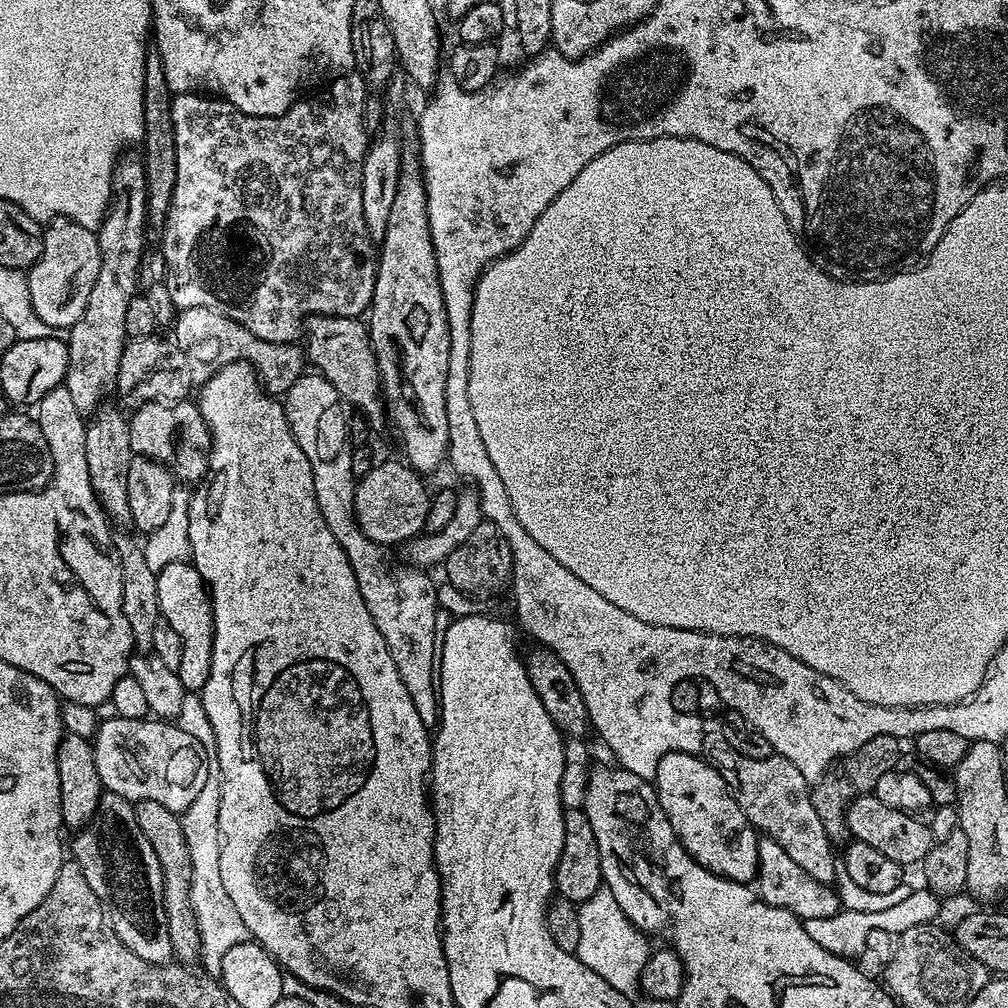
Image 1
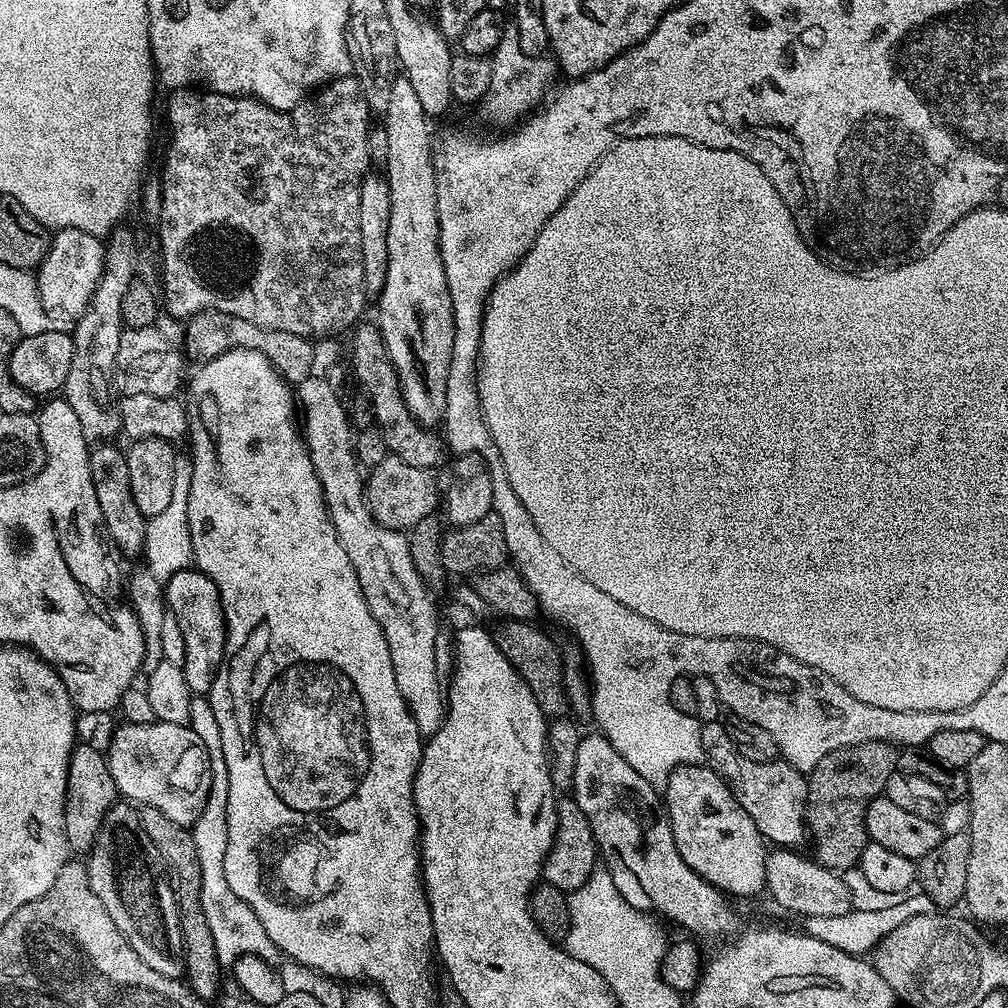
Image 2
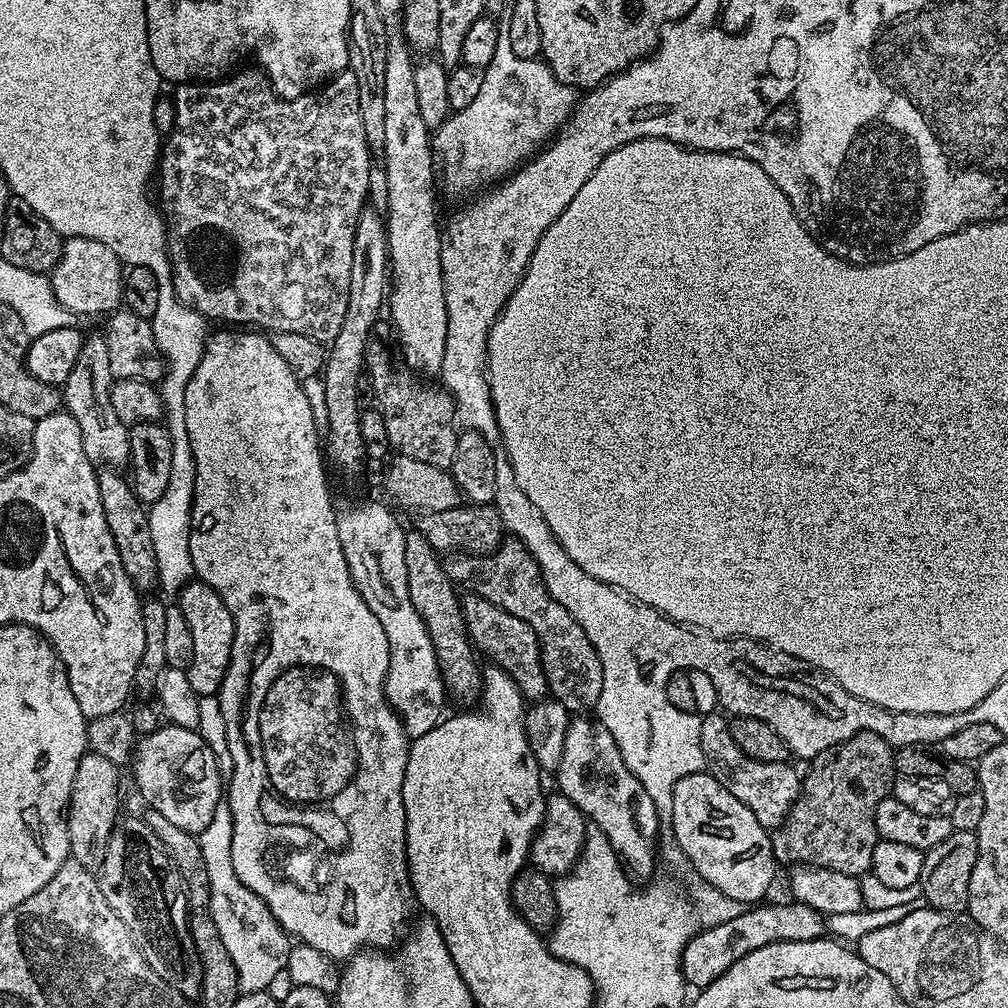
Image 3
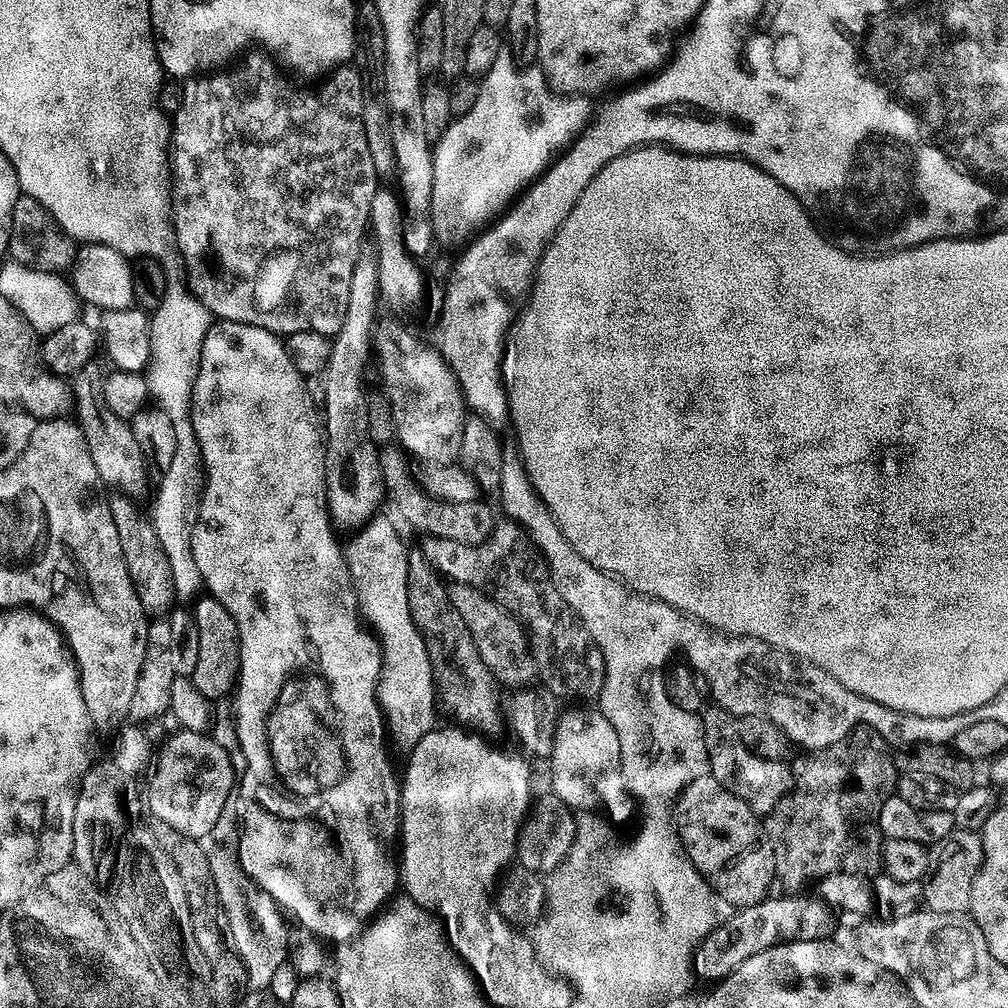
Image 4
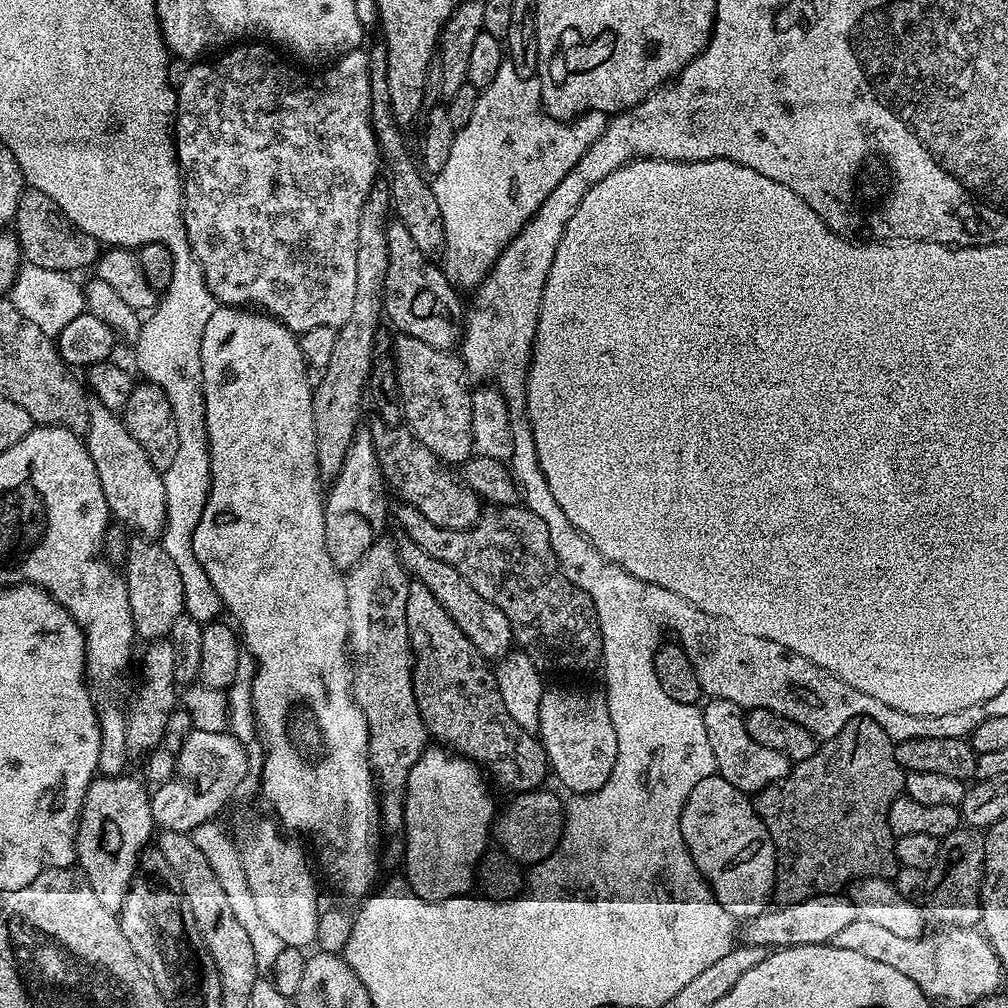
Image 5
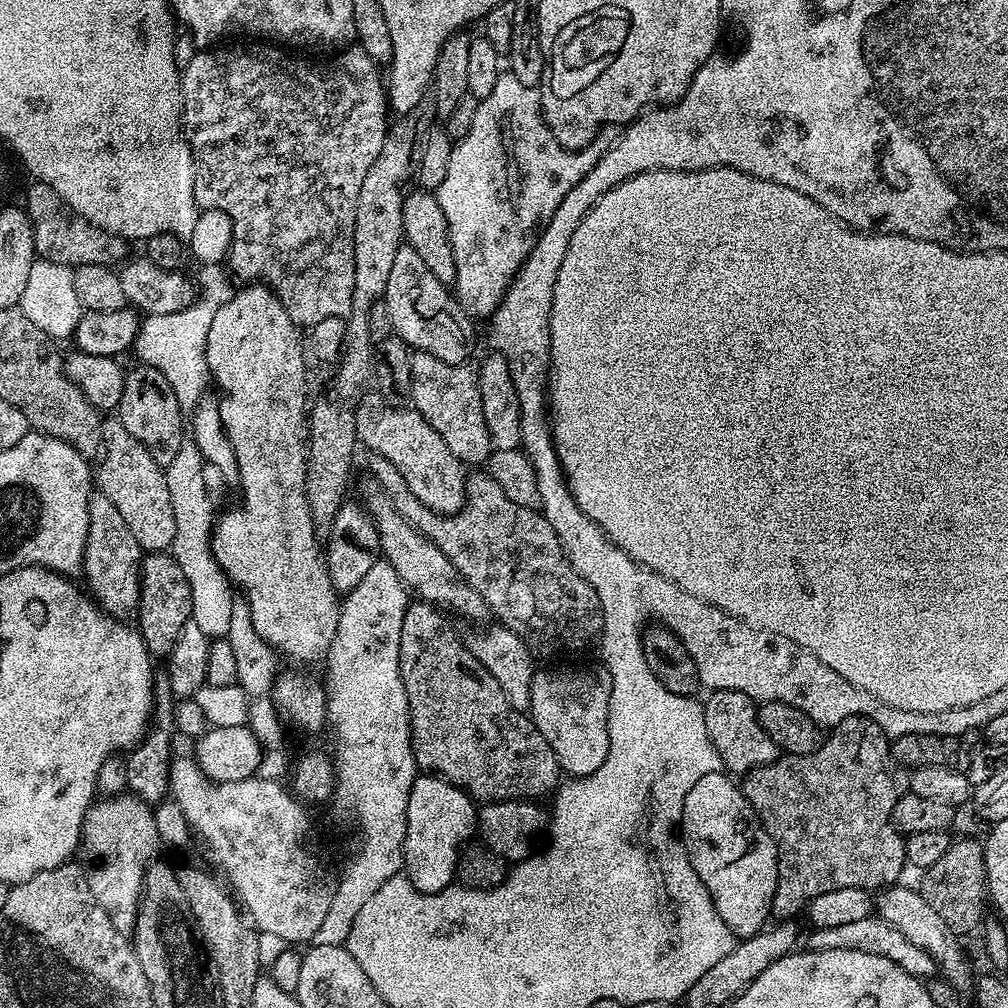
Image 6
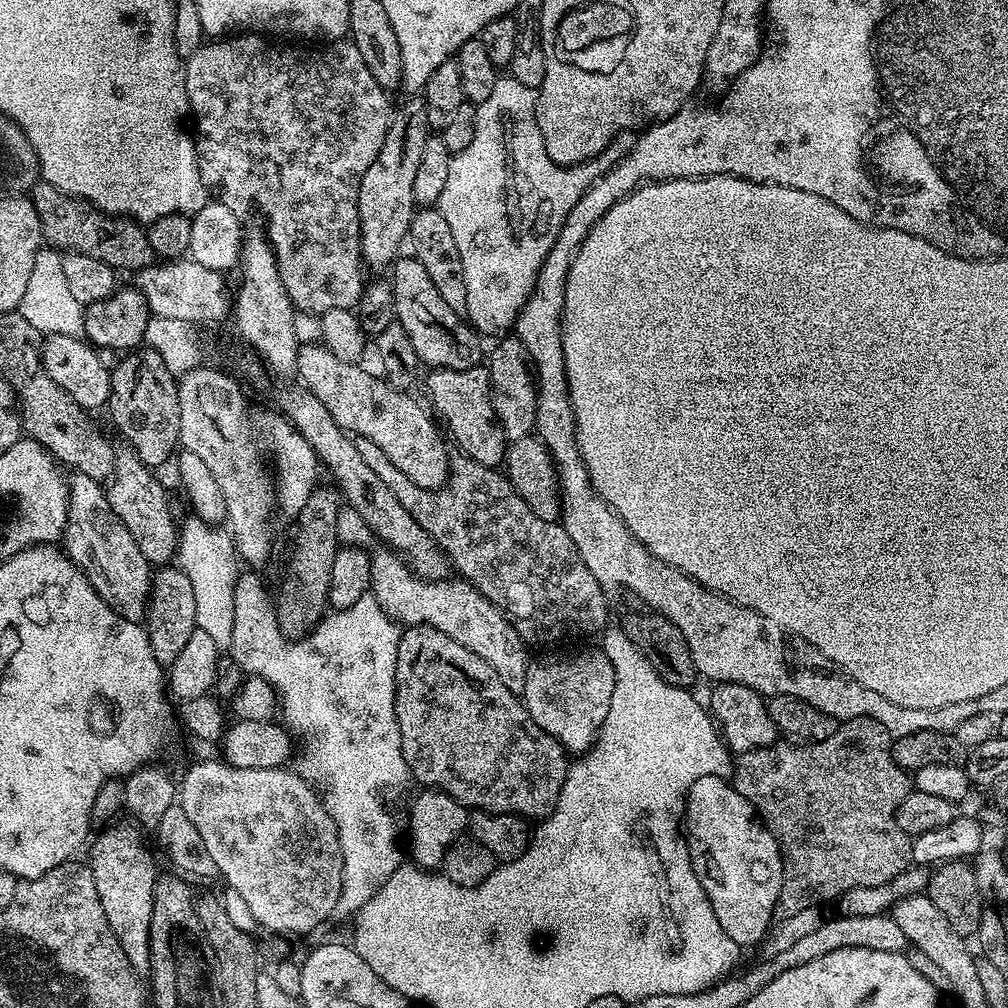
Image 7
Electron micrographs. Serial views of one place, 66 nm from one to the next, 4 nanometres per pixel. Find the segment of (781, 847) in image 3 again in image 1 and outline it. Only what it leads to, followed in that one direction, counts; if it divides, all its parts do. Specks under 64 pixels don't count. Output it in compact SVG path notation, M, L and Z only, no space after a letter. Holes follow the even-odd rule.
M889 736L870 738L866 746L828 765L820 781L811 785L814 810L818 810L818 818L833 842L840 842L840 839L848 836L848 823L844 815L848 813L852 801L859 796L869 795L875 789L878 778L882 778L882 774L893 771L899 765L896 763L900 760L900 748L902 748L901 741Z

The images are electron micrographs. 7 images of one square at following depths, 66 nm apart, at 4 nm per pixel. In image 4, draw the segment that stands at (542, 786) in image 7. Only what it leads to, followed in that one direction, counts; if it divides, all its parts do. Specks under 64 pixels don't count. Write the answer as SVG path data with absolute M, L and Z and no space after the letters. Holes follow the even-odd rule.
M418 550L408 554L408 601L414 626L422 634L422 642L426 642L439 707L443 711L445 708L457 725L473 733L494 731L502 724L501 689L486 662L482 662L478 646L474 646L474 638L470 638L470 630L466 630L466 622L462 622L458 610L454 610L440 574Z

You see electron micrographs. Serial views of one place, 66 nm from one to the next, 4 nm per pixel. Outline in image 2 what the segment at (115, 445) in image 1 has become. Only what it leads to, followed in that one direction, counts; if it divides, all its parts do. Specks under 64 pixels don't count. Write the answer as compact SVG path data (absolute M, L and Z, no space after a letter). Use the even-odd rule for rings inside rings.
M100 442L91 449L90 474L94 478L94 494L98 494L98 510L102 510L102 522L113 544L125 557L139 557L144 551L149 517L144 516L142 510L138 510L138 506L134 503L134 494L130 490L130 466L125 449L123 447L115 448L114 445L115 443L112 442Z

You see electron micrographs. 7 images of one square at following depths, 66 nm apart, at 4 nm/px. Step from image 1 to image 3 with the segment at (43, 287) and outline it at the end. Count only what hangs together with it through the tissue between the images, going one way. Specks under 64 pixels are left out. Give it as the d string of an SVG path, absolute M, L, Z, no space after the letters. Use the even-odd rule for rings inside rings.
M73 236L65 239L60 260L52 269L50 279L58 302L62 302L67 312L80 317L92 316L95 312L108 314L119 309L124 295L124 274L125 269L110 246Z

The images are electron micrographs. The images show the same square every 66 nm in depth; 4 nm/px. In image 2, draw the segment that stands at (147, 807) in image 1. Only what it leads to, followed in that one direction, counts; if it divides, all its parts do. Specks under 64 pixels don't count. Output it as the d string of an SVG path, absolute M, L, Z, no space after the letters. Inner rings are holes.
M141 807L139 814L142 830L146 830L146 838L160 845L160 857L164 859L164 866L170 873L173 888L176 889L176 909L182 932L186 983L200 1000L215 1001L216 991L220 988L222 965L206 922L206 914L202 914L202 870L198 866L198 850L194 846L194 838L185 825L170 822L170 818L162 814L162 810Z

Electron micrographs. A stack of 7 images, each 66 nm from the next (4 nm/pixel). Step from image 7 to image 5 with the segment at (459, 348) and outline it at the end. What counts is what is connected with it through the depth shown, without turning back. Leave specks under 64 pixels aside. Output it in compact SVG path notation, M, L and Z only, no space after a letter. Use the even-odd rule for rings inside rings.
M398 219L389 223L386 242L388 269L384 287L384 310L387 319L392 319L391 327L397 333L418 338L418 342L426 342L426 346L455 349L462 339L462 328L458 323L462 304L460 308L460 300L456 297L459 296L457 289L445 278L443 267L439 263L431 264L428 261L431 260L429 253L418 250L414 238L410 238L410 230L406 230L406 226L402 226Z

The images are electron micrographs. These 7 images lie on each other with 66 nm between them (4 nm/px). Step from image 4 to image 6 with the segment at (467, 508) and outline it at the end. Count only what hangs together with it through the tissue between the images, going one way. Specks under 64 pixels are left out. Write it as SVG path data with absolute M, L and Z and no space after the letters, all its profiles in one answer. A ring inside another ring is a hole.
M368 390L355 401L354 415L357 441L363 447L365 444L370 450L369 453L390 462L394 470L398 470L398 474L406 478L406 486L414 490L414 498L430 506L430 510L434 510L440 516L452 516L464 509L464 502L468 498L466 465L452 453L450 446L446 446L446 442L442 442L442 434L438 434L438 430L434 430L434 426L430 426L430 422L426 422L426 418L422 418L422 414L418 414L415 408L389 404L376 390Z

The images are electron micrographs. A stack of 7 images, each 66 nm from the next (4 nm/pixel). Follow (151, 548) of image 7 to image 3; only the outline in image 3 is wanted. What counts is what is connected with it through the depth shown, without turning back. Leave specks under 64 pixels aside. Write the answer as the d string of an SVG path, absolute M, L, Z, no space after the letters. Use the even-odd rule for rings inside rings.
M97 334L89 340L87 337L66 382L62 385L62 404L82 429L82 446L86 449L86 458L93 461L105 460L108 463L105 465L108 466L120 466L116 464L127 465L131 461L132 450L128 437L129 425L124 424L118 414L114 414L114 406L110 402L110 385L113 380L110 350L103 335Z

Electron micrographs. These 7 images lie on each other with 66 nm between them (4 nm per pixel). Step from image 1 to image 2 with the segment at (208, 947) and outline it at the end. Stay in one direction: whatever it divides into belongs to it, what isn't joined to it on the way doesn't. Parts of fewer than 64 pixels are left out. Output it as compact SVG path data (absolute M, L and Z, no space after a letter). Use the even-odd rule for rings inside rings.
M219 736L207 737L208 757L210 758L210 794L206 798L206 806L202 806L202 814L190 826L194 846L198 850L198 866L202 870L202 914L206 914L206 922L213 935L215 950L221 965L228 966L232 954L241 944L260 944L260 927L258 920L248 916L251 907L234 890L230 890L230 882L226 882L226 846L228 845L228 827L226 826L226 802L228 801L228 771L222 754Z

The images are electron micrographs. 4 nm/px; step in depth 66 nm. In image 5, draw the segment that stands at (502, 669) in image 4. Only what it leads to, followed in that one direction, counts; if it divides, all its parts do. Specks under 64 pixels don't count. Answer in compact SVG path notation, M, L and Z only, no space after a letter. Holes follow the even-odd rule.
M404 538L401 541L398 551L400 564L405 572L415 583L426 586L426 590L434 594L434 598L442 604L446 614L454 618L458 630L462 630L462 634L470 638L476 651L489 662L496 662L507 656L514 644L514 629L506 614L502 614L502 610L498 610L494 602L482 598L482 594L478 594L478 590L474 590L474 586L470 586L470 582L466 582L466 578L462 578L458 570L454 570L454 566L426 554L426 550L422 550L422 546L418 546L413 540Z

